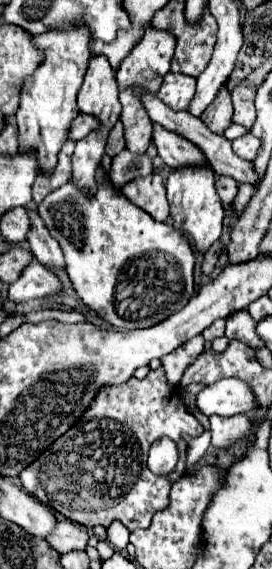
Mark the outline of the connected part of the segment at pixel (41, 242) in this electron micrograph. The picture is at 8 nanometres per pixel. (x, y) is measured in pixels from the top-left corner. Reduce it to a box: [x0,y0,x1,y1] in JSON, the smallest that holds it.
[28,210,64,270]

